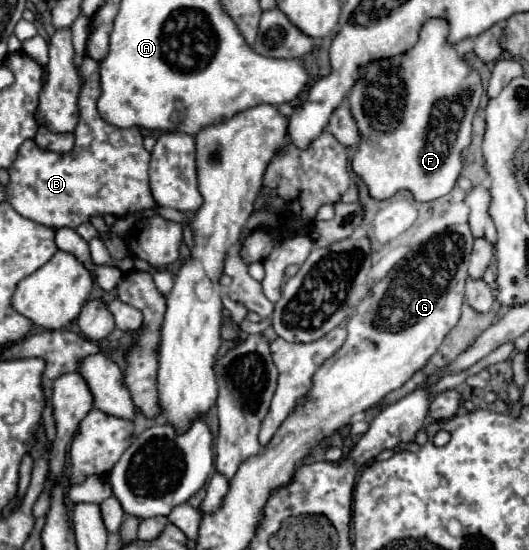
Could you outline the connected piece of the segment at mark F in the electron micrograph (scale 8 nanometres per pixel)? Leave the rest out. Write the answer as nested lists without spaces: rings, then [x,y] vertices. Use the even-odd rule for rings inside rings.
[[[445,19],[425,21],[415,47],[389,59],[369,61],[347,95],[361,133],[361,143],[353,155],[353,171],[361,175],[377,199],[389,199],[397,191],[409,189],[417,201],[433,201],[447,195],[461,173],[461,151],[471,141],[471,121],[479,107],[483,85],[479,73],[447,41],[447,33]]]

